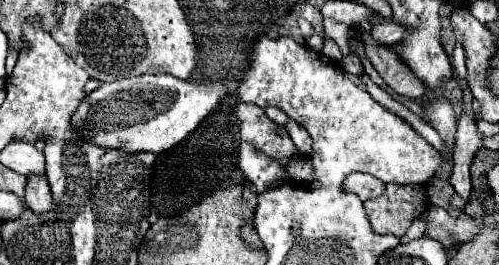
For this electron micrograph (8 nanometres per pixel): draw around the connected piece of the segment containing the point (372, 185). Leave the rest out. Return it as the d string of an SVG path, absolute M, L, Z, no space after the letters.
M354 172L344 180L342 188L346 192L350 192L350 194L356 194L360 200L368 200L368 198L378 196L384 190L384 182L374 178L374 176L370 176L370 174Z

